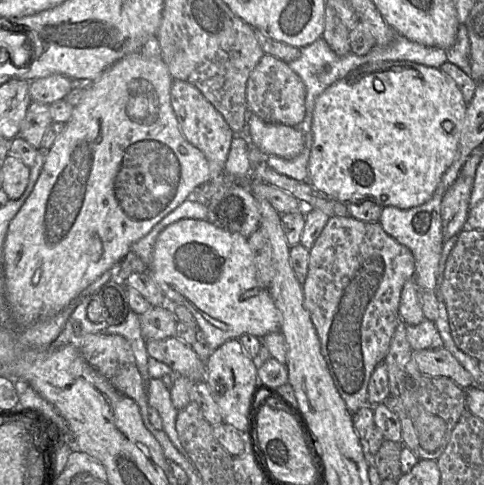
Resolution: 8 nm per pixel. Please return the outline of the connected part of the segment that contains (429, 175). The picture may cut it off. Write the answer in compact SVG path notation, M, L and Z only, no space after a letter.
M376 61L353 69L316 99L308 182L319 192L343 203L372 200L380 207L411 209L426 203L453 163L467 103L454 80L439 68L408 61Z

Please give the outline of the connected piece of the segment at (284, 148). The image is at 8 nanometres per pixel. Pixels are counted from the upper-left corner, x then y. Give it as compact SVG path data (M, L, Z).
M249 113L245 136L267 156L293 159L304 148L303 133L297 127L265 122L254 113Z

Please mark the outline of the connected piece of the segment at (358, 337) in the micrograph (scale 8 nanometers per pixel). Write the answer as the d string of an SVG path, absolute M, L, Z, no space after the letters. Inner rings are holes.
M330 217L309 250L309 265L302 284L304 306L316 329L321 353L334 384L351 414L368 405L368 384L376 366L384 361L399 321L403 286L414 278L412 252L389 236L379 222L365 222L347 217Z

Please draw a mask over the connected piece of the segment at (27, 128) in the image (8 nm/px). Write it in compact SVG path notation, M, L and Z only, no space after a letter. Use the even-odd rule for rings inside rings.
M32 101L20 125L19 137L35 149L41 149L44 133L53 122L49 105Z

